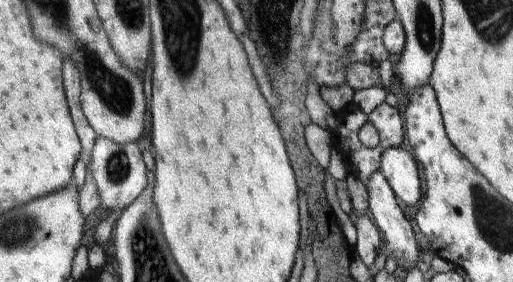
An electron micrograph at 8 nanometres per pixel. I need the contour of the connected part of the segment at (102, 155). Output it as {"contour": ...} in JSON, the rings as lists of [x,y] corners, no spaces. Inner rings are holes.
{"contour":[[[97,137],[93,151],[91,151],[91,161],[89,161],[89,175],[93,177],[97,185],[97,195],[99,195],[99,215],[107,215],[111,211],[123,211],[127,205],[131,205],[143,189],[147,189],[145,181],[145,165],[141,161],[141,153],[137,149],[137,143],[127,143],[127,145],[117,145],[109,139]]]}

